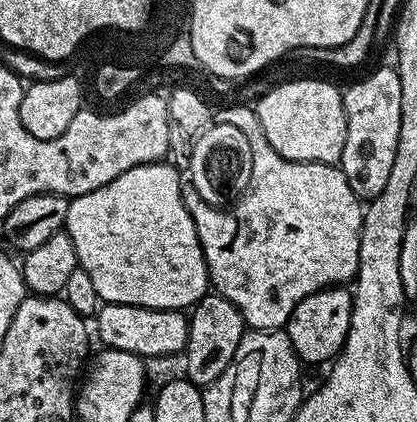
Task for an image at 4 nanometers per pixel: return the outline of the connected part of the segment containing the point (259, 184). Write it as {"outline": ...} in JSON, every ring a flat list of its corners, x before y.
{"outline":[[250,105,227,106,224,110,216,109,213,118,216,123,224,122,225,124,236,125,237,128,241,128,245,132,246,139,252,145,252,171,249,175,249,182,237,201,231,206,233,207,232,210,229,210,230,208,223,209,217,206,209,206,192,184,187,184,183,187,183,203,193,220,193,228,197,228,197,240,201,244,201,252,205,256,207,277,214,293,225,296,225,300,232,302,241,312,244,323,251,330,277,330,286,327,293,308,297,308,297,304,301,304,301,300,305,300,305,296,313,296,318,290,326,290,332,286,343,286,354,279,359,267,361,224,363,223,365,206,353,192,353,188,349,188,349,180,345,180,342,169,338,165,326,162,294,162,278,154,273,148,273,144,269,144,269,140,265,140,265,132,261,128,261,120]]}

